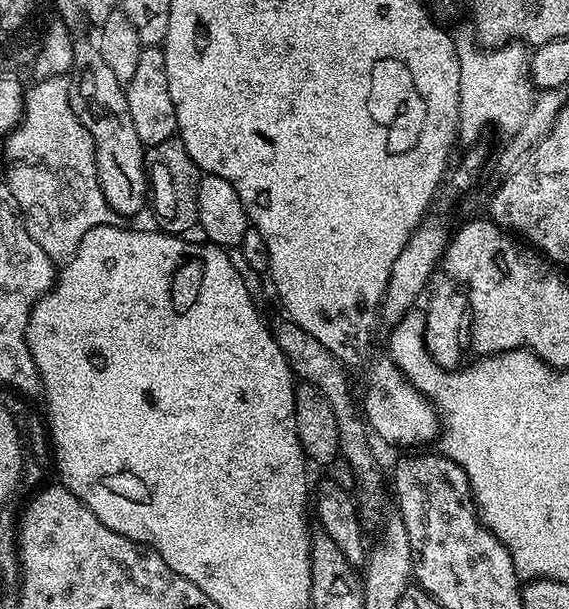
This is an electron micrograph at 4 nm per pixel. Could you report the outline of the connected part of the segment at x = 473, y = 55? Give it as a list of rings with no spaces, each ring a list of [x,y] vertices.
[[[469,31],[457,33],[454,36],[454,49],[458,52],[458,65],[460,66],[460,106],[458,107],[458,140],[465,143],[466,146],[471,146],[479,143],[483,139],[482,131],[485,130],[489,124],[498,124],[498,128],[507,134],[513,134],[520,130],[520,126],[524,122],[524,118],[528,118],[528,110],[534,105],[534,98],[536,95],[535,89],[532,87],[532,82],[528,77],[530,72],[530,57],[531,53],[528,51],[527,45],[522,42],[511,42],[505,44],[502,48],[484,48],[478,43],[477,39]]]

